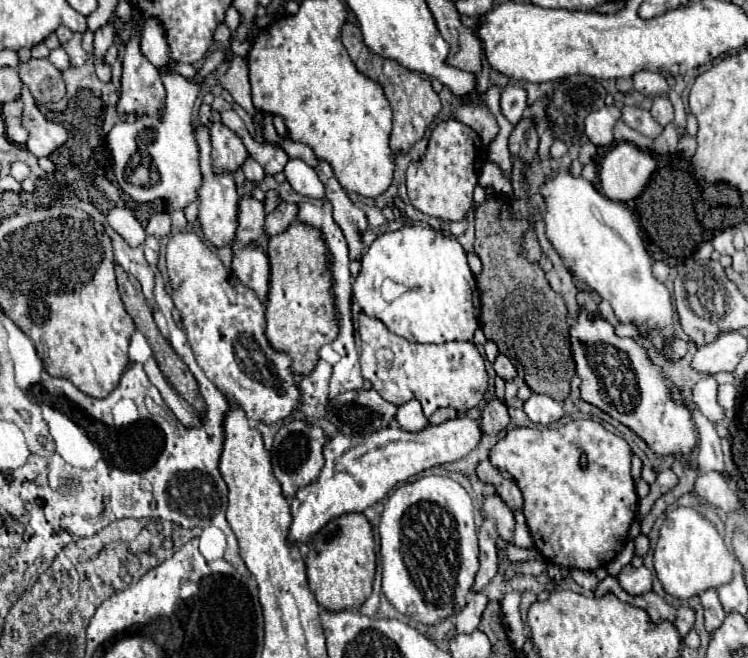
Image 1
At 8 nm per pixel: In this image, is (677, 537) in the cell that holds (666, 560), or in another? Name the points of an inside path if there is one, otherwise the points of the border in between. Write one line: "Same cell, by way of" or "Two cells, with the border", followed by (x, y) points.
Same cell, by way of (673, 549)

